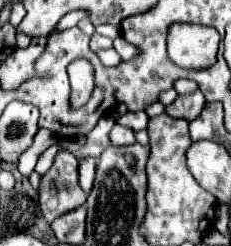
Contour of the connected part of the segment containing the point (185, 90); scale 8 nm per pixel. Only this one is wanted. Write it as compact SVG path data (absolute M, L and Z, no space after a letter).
M178 79L174 83L174 89L178 94L190 94L198 89L198 83L192 79Z

